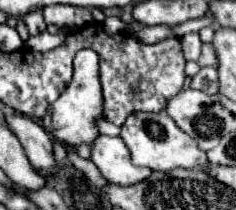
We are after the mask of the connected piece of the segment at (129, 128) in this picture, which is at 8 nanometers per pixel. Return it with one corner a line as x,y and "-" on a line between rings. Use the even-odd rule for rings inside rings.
134,112
126,118
126,122
122,124
122,132
120,138
126,142
130,156
132,156
132,164
136,166
146,166
150,170
174,170
174,168
200,168
206,164
206,154
196,146
196,142
192,142
192,138
188,138
188,134
184,134
174,122
172,118
168,118
166,112
158,112
158,114
148,114
148,112

